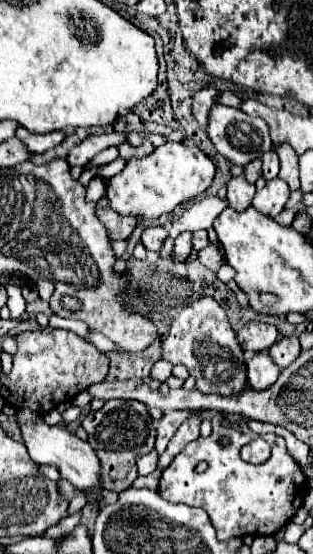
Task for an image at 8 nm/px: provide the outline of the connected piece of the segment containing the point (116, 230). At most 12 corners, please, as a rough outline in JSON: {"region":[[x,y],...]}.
{"region":[[102,197],[96,217],[104,223],[112,241],[128,239],[136,219],[118,215]]}

